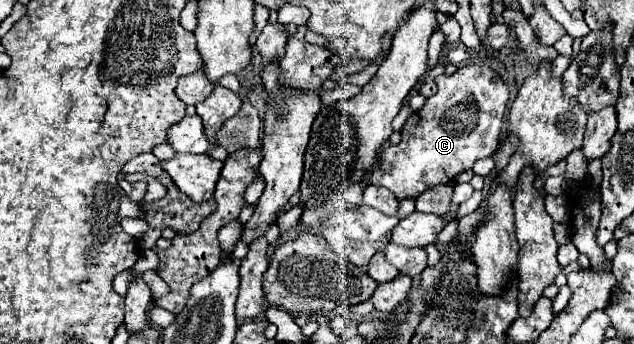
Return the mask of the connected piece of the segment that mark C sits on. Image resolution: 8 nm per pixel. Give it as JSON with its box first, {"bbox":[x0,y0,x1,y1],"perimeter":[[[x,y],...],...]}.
{"bbox":[369,63,507,201],"perimeter":[[[471,63],[459,67],[453,75],[439,75],[437,93],[407,119],[400,131],[401,141],[381,151],[379,167],[371,171],[369,181],[387,187],[397,201],[415,199],[431,187],[453,183],[477,159],[491,157],[497,151],[507,101],[507,85],[489,65]]]}

